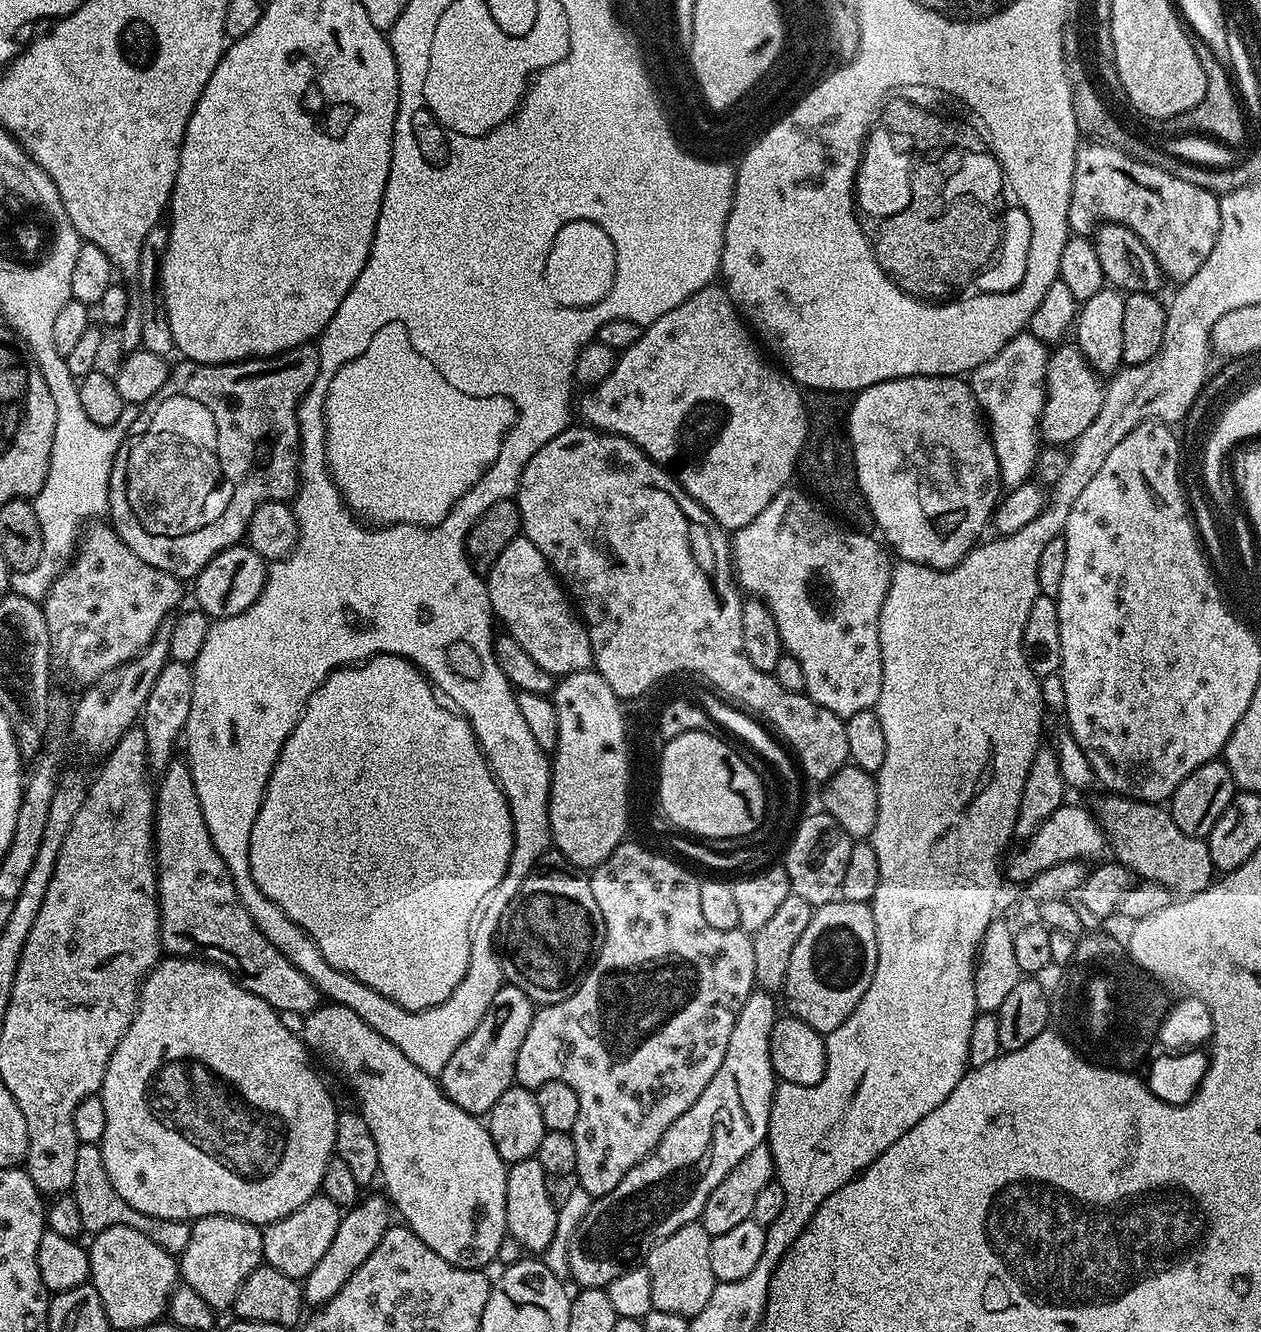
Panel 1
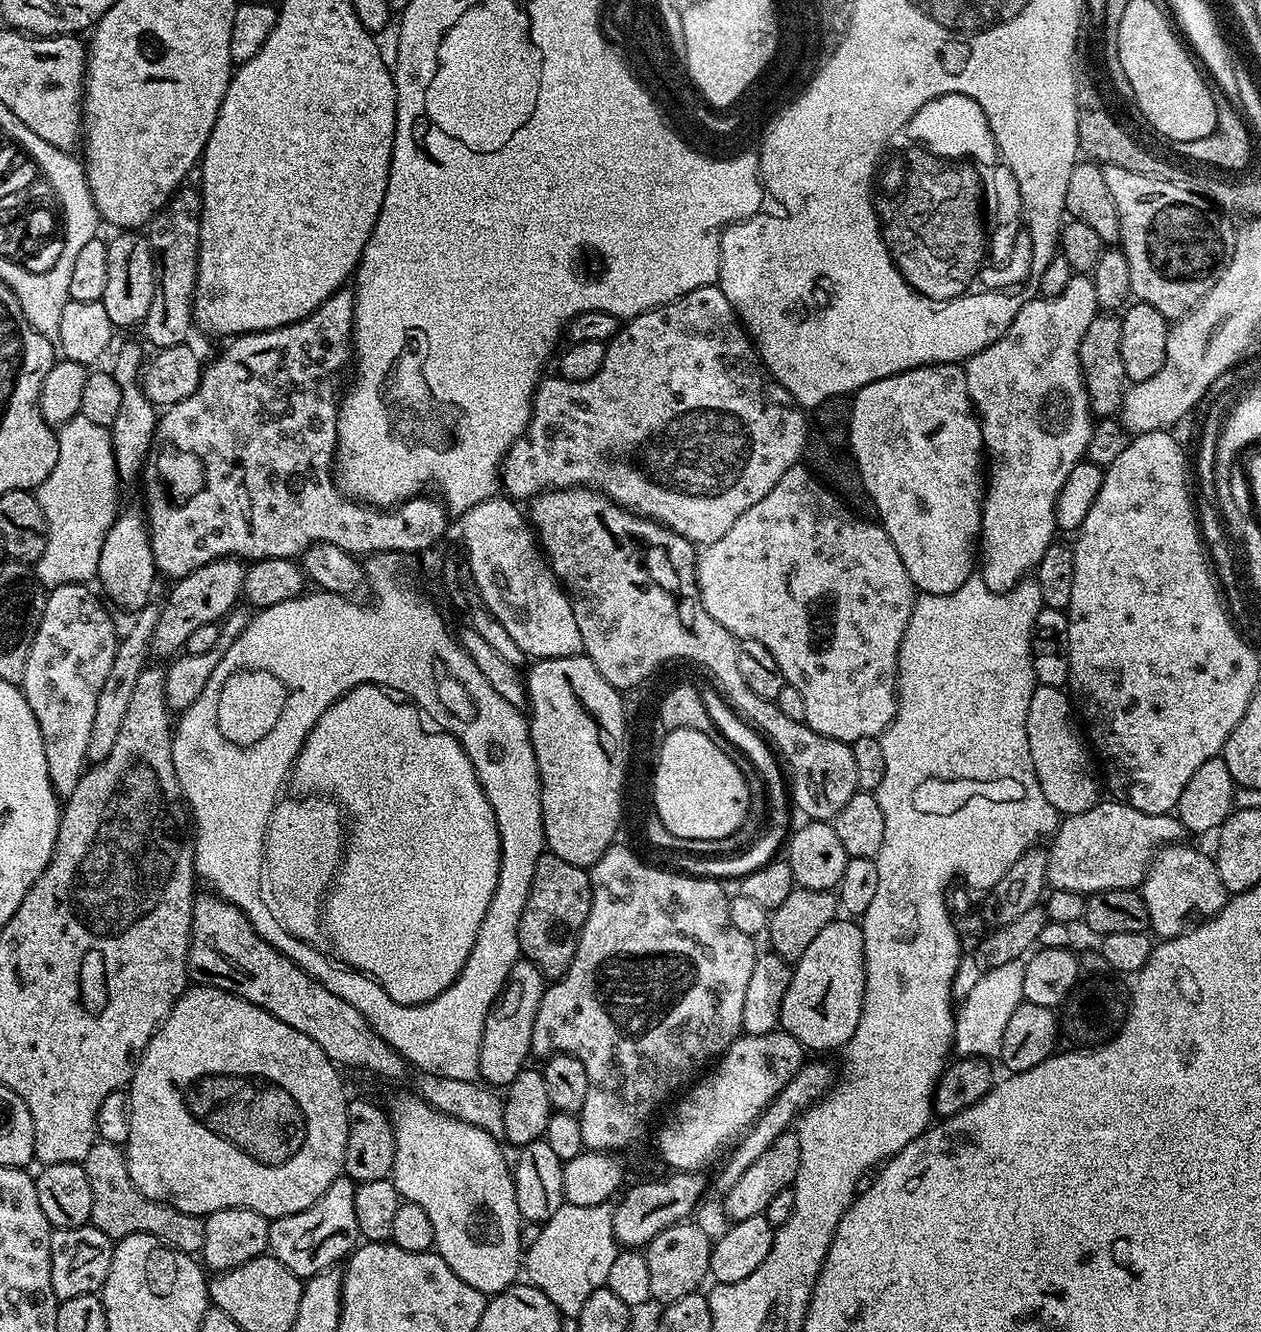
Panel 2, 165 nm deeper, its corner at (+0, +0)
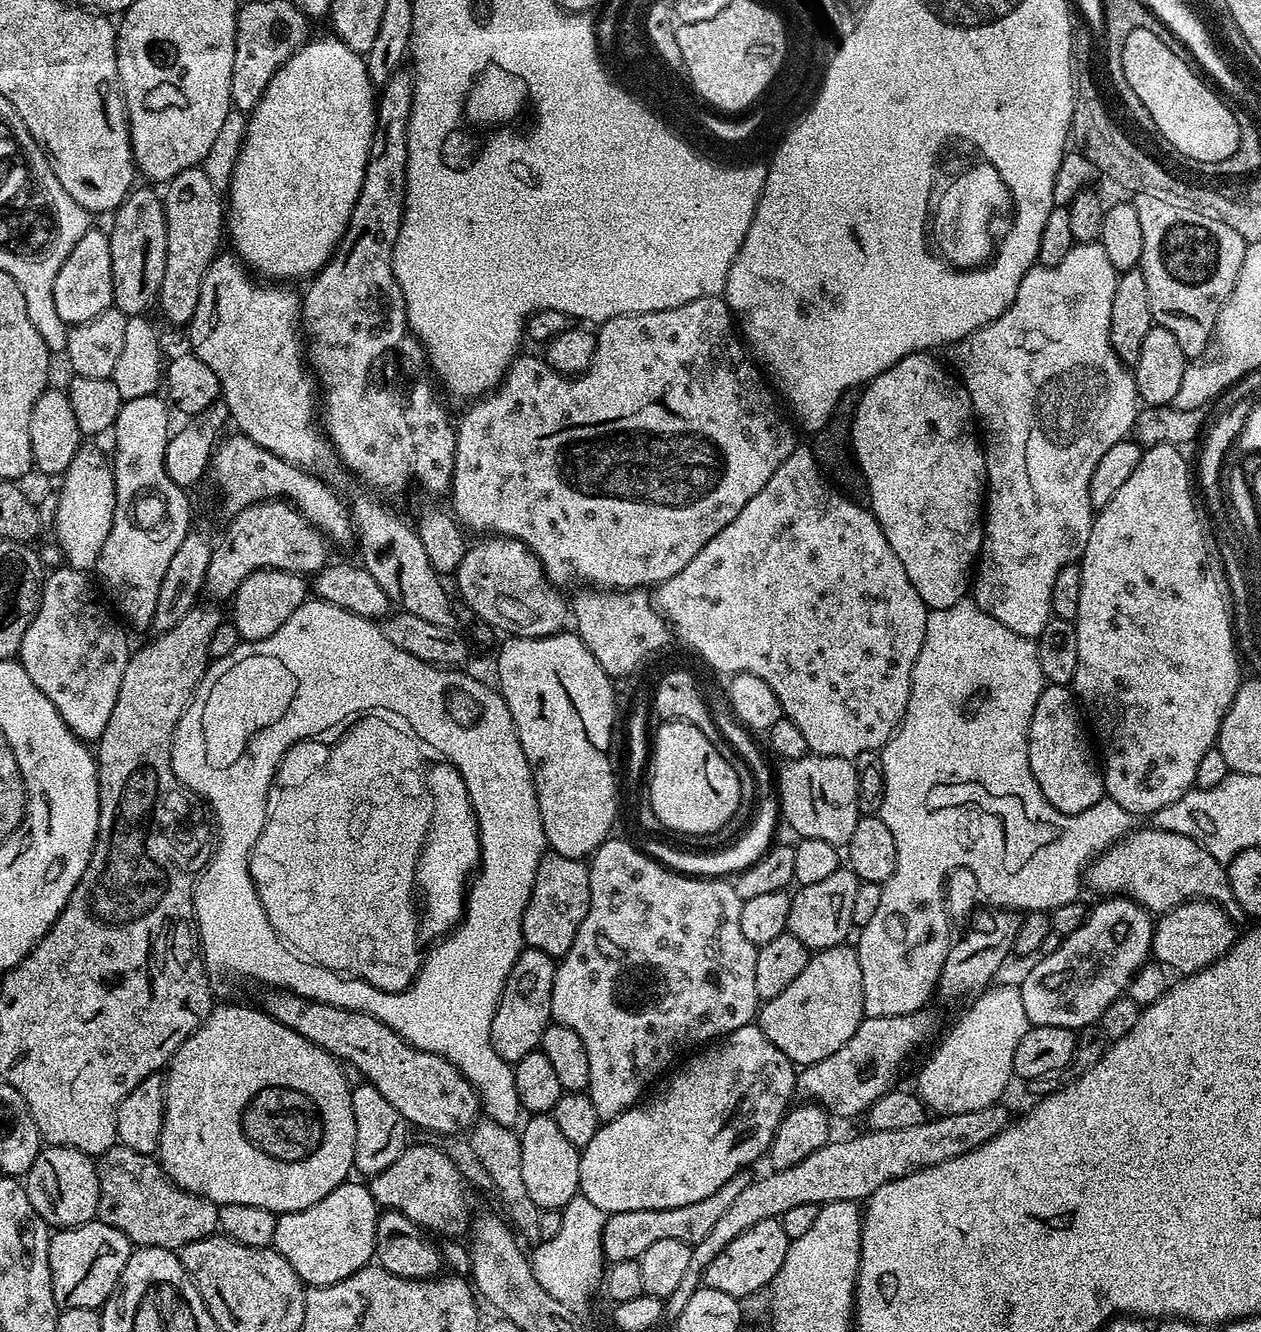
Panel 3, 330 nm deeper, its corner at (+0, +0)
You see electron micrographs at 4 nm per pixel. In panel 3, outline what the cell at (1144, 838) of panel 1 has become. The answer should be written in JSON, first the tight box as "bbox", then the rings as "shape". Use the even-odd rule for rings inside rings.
{"bbox":[1151,900,1238,974],"shape":[[[1187,900],[1163,913],[1152,930],[1151,955],[1155,962],[1172,972],[1180,972],[1176,974],[1191,974],[1207,968],[1225,956],[1238,939],[1238,931],[1228,921],[1228,915],[1225,909],[1210,900]]]}

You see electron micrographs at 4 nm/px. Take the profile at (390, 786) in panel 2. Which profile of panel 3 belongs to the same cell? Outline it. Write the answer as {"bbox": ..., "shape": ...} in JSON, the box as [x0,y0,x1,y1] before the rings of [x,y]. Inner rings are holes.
{"bbox":[416,762,480,938],"shape":[[[439,762],[427,771],[428,788],[432,791],[432,827],[429,829],[427,845],[428,852],[434,855],[434,862],[428,854],[421,855],[416,865],[416,882],[422,893],[422,924],[430,935],[435,938],[443,937],[459,925],[464,915],[466,903],[466,885],[470,877],[477,871],[480,862],[480,823],[476,821],[476,815],[470,802],[470,794],[466,790],[466,782],[462,782],[462,774],[453,764]]]}

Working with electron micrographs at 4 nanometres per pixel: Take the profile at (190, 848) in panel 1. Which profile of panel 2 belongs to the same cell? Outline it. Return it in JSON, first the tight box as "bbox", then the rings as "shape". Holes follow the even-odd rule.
{"bbox":[188,894,406,1080],"shape":[[[215,894],[197,895],[192,901],[192,941],[188,947],[188,971],[197,985],[210,988],[221,988],[233,992],[238,998],[274,1014],[286,1026],[294,1026],[306,1038],[318,1042],[318,1046],[333,1064],[348,1068],[361,1068],[364,1072],[374,1072],[386,1080],[400,1080],[404,1076],[406,1061],[399,1056],[389,1044],[380,1038],[354,1006],[342,1002],[342,998],[334,998],[330,990],[323,988],[306,970],[302,970],[290,958],[286,958],[277,948],[270,946],[250,926],[244,912]]]}

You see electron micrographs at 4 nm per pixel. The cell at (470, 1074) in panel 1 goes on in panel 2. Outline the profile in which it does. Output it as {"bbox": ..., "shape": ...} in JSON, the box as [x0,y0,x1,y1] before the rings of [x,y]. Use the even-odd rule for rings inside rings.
{"bbox":[479,958,546,1086],"shape":[[[521,958],[516,961],[508,975],[508,983],[500,991],[499,997],[488,1011],[488,1017],[484,1023],[482,1046],[480,1047],[479,1079],[481,1081],[492,1086],[497,1086],[496,1084],[510,1085],[529,1063],[528,1056],[530,1057],[532,1052],[534,1018],[538,1014],[538,1006],[542,1002],[545,987],[546,977],[529,960]]]}

